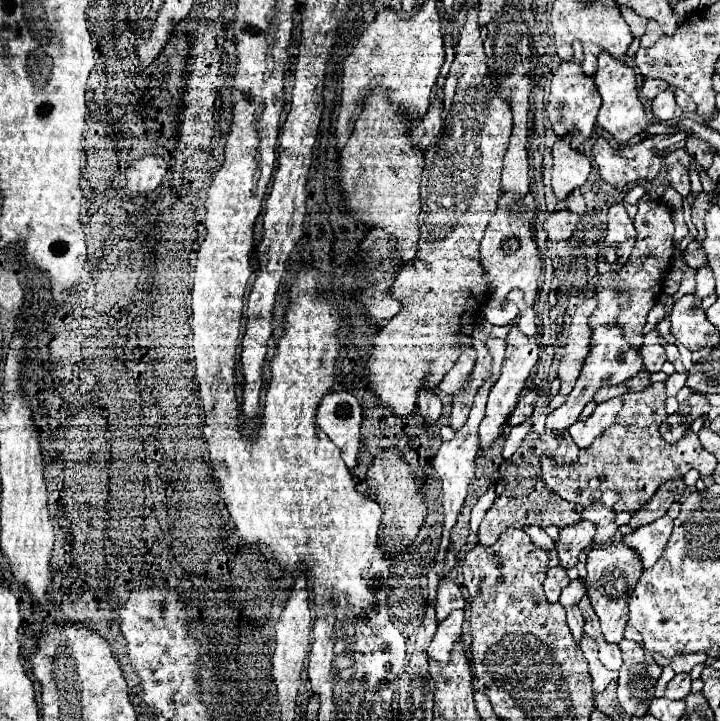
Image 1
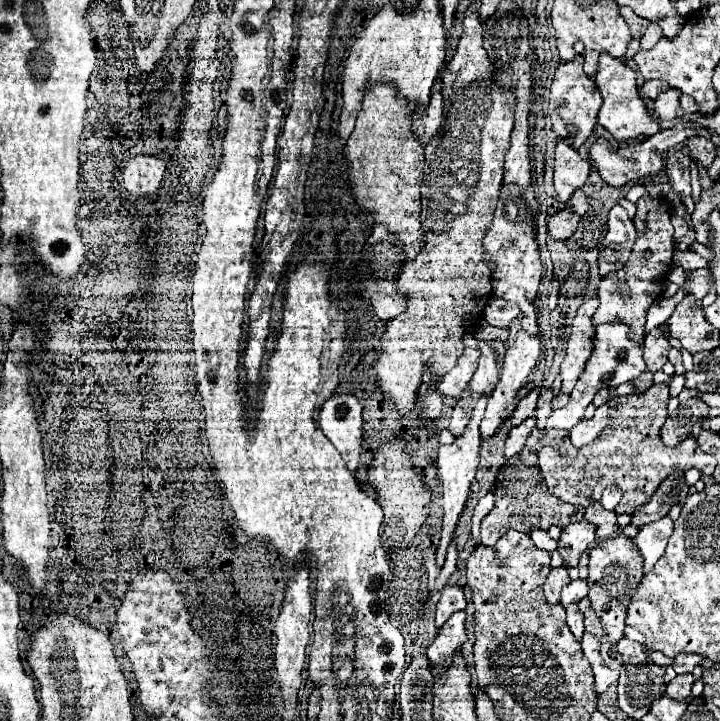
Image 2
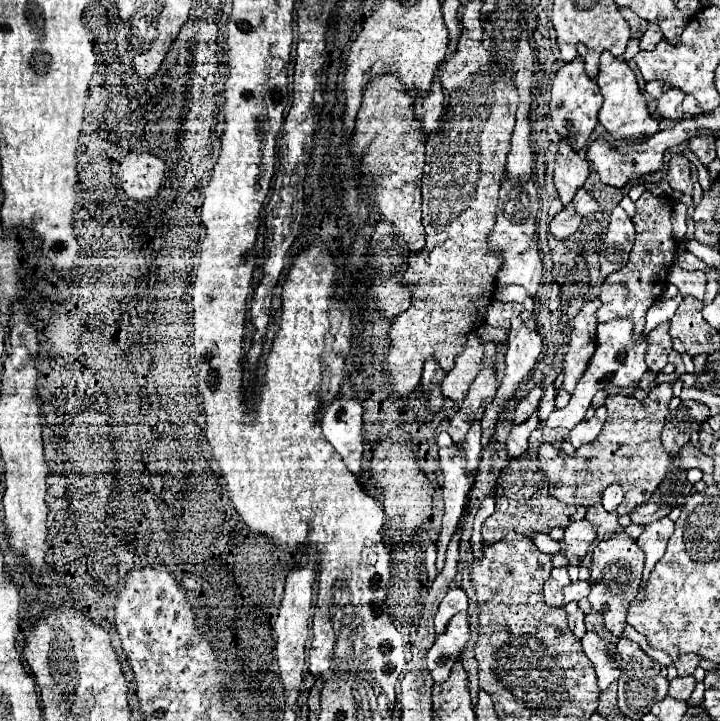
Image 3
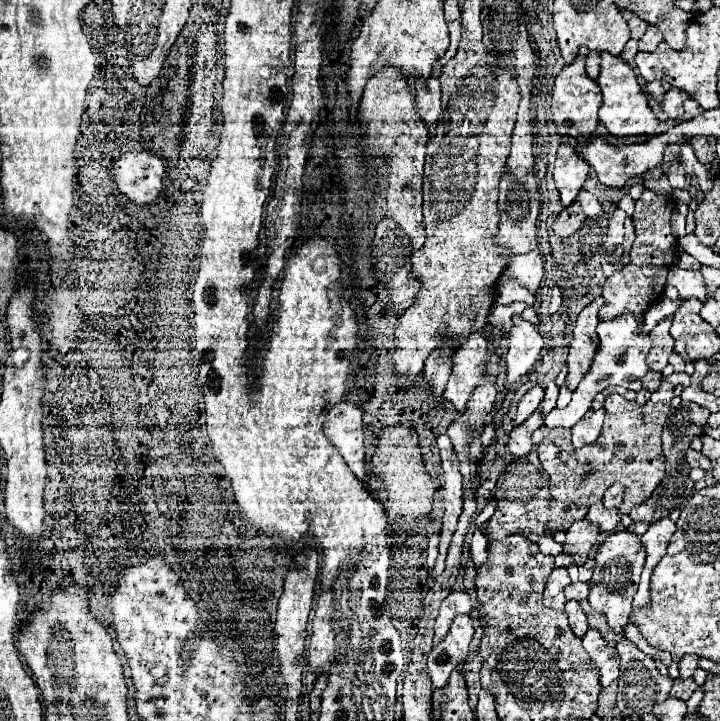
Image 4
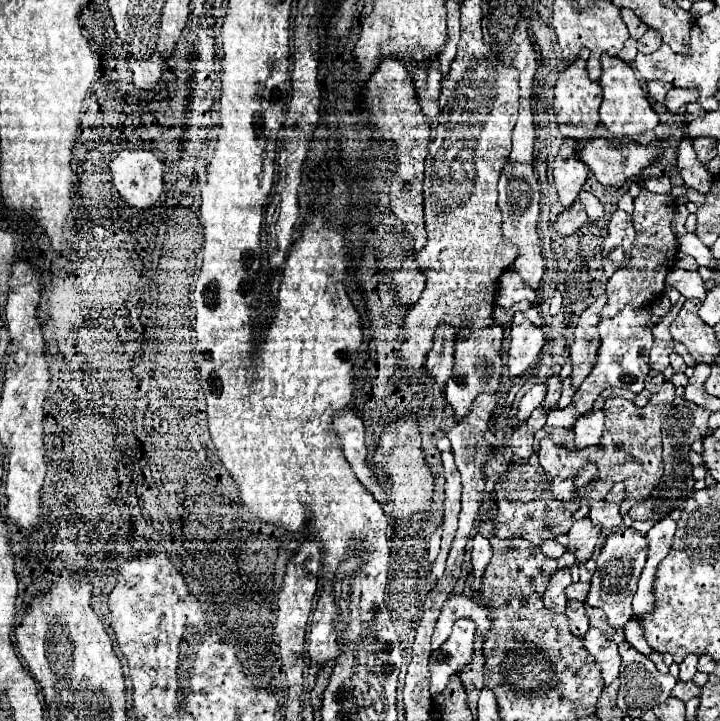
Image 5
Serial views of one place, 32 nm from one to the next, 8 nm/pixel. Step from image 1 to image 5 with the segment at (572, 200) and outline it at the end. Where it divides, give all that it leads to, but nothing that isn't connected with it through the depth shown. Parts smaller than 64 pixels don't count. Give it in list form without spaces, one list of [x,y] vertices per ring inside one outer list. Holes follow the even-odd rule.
[[[580,192],[578,194],[578,200],[584,204],[584,210],[586,210],[586,214],[590,216],[590,218],[598,218],[598,216],[604,216],[604,208],[602,208],[602,204],[600,204],[600,200],[594,196],[594,194],[590,194],[590,192]]]

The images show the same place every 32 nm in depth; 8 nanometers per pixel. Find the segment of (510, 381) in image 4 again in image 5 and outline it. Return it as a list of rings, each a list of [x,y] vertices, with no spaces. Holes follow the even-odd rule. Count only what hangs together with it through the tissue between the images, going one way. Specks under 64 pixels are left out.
[[[520,312],[512,318],[510,330],[510,350],[508,350],[508,376],[516,380],[528,368],[532,368],[544,346],[544,336],[538,326],[526,320]]]

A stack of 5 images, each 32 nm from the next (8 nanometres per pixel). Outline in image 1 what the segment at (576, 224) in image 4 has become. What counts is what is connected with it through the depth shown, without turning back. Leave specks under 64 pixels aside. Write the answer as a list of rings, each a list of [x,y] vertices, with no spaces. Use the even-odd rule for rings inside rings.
[[[560,210],[560,212],[552,212],[550,218],[544,222],[544,232],[548,234],[548,238],[552,242],[560,242],[560,240],[568,240],[576,228],[576,216],[570,216],[568,210]]]

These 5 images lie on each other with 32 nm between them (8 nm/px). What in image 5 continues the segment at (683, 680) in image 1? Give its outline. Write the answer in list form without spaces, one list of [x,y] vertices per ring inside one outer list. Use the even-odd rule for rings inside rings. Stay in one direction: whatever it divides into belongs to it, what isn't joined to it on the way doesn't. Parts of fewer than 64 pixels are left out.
[[[678,680],[676,686],[672,688],[672,696],[678,698],[678,700],[682,700],[682,702],[688,702],[690,698],[694,698],[694,696],[698,696],[698,694],[700,694],[700,688],[698,688],[692,680],[688,680],[688,682]]]

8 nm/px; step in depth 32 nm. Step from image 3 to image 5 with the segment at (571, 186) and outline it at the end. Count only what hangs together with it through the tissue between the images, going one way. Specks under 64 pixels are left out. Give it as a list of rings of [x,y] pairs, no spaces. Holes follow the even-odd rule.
[[[562,148],[554,162],[554,182],[564,208],[570,208],[576,200],[582,184],[586,182],[588,166],[580,162],[572,148]]]

